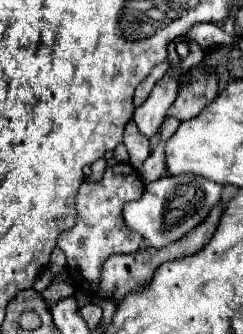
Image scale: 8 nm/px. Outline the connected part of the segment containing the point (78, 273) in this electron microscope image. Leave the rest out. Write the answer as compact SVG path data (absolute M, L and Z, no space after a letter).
M117 163L113 167L107 167L101 181L97 183L83 183L77 193L77 211L79 219L77 225L69 231L63 231L59 235L57 245L67 255L67 269L73 285L81 289L83 293L95 293L99 289L99 277L101 277L101 265L107 261L107 257L115 253L133 253L139 249L139 243L143 241L137 233L131 233L123 221L123 205L129 201L135 201L143 195L143 181L139 179L137 169L131 163Z

